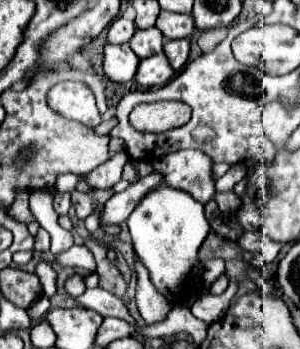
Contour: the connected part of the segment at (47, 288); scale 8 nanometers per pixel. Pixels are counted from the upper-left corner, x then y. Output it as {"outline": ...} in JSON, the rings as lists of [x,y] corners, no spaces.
{"outline":[[[41,261],[38,263],[35,272],[40,277],[42,285],[44,285],[44,295],[48,299],[52,299],[56,295],[56,279],[58,279],[58,273],[54,269],[54,263]]]}

